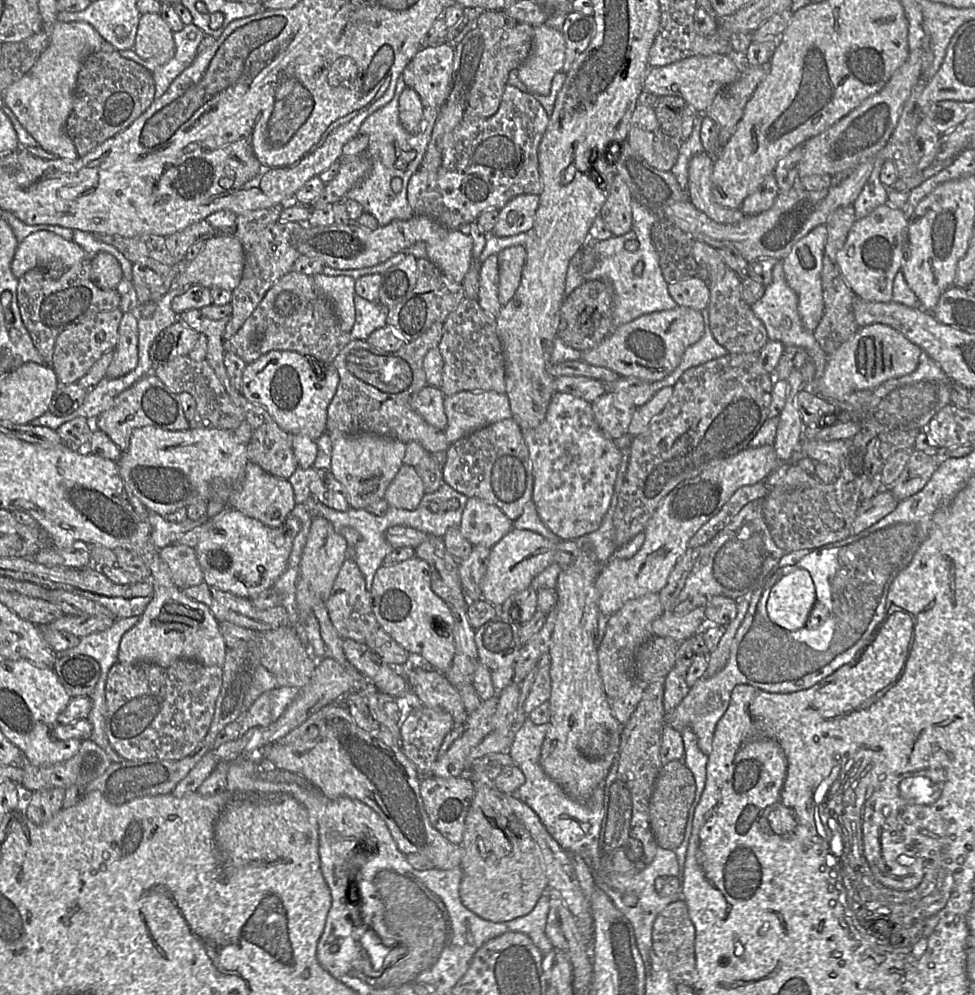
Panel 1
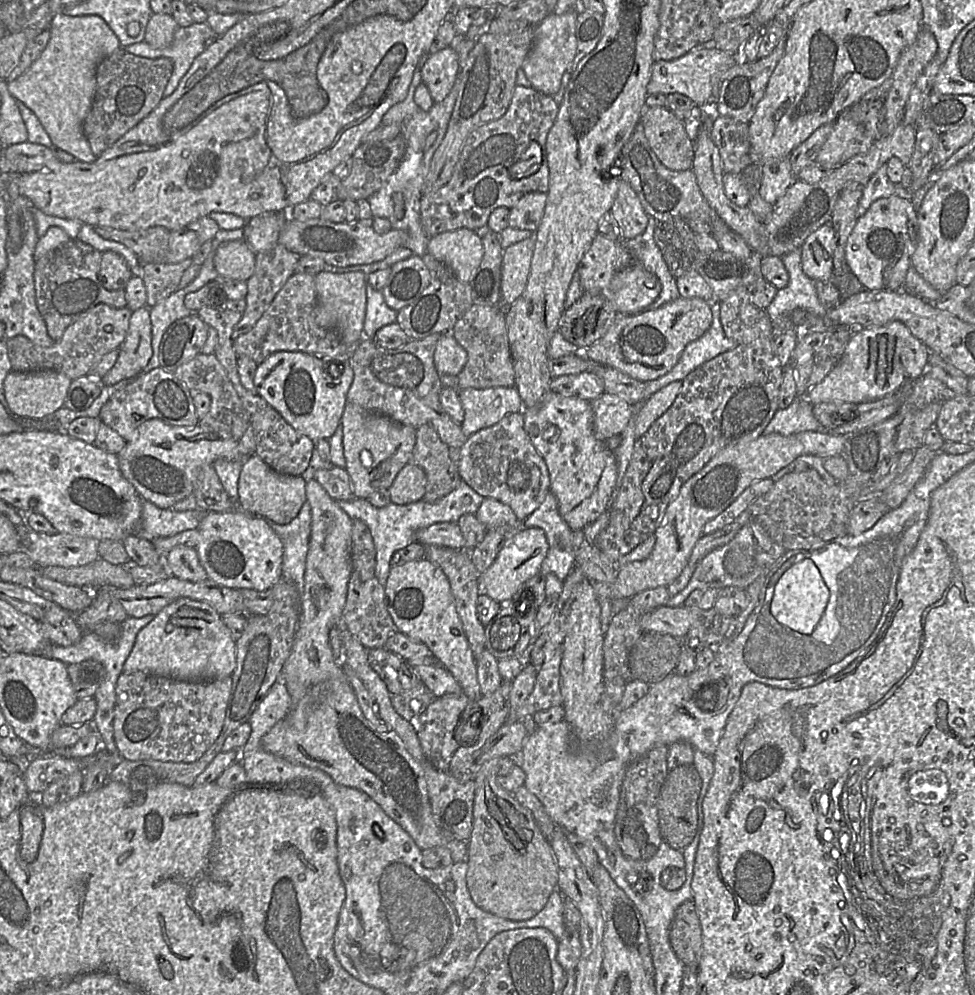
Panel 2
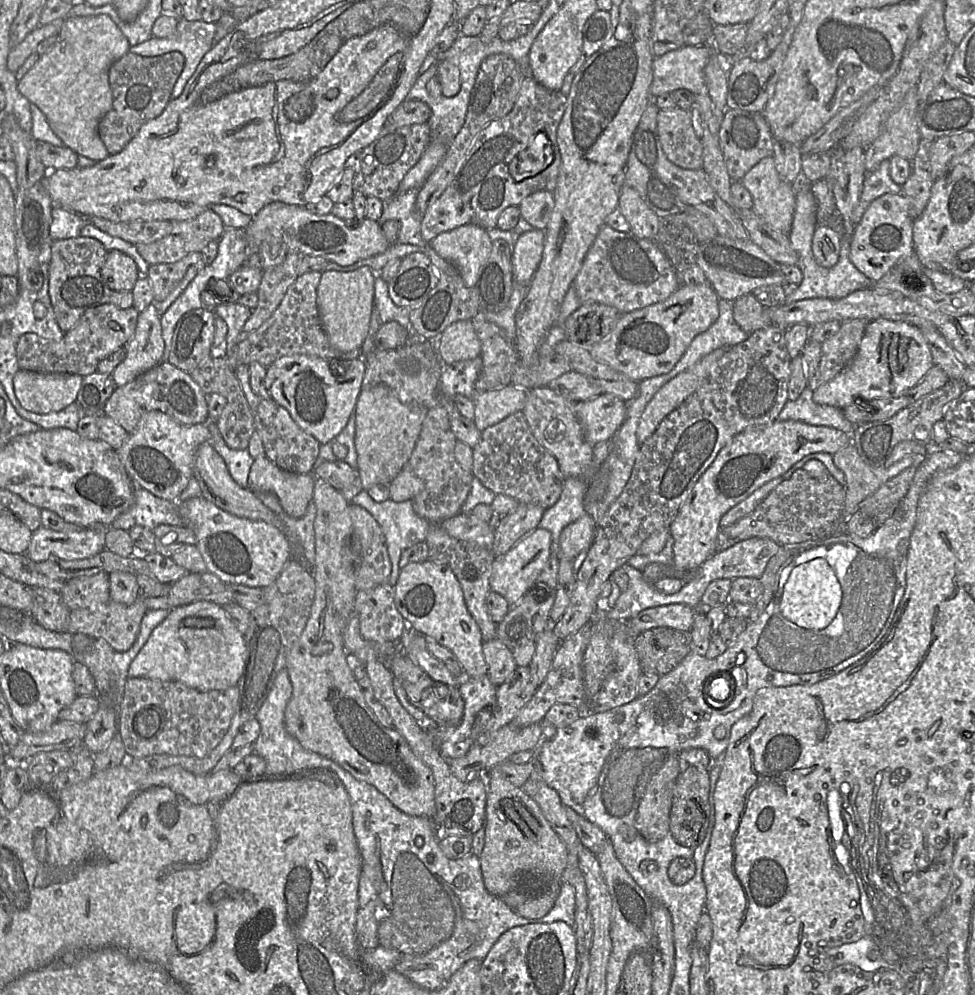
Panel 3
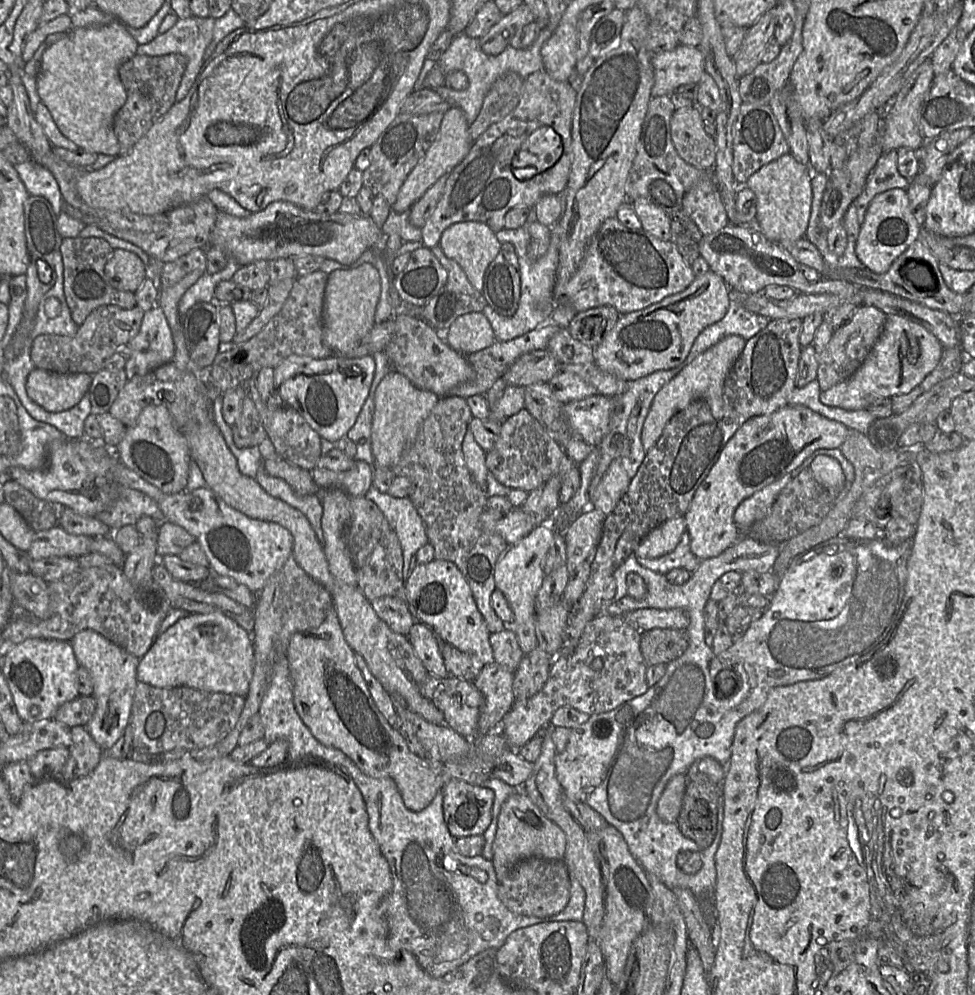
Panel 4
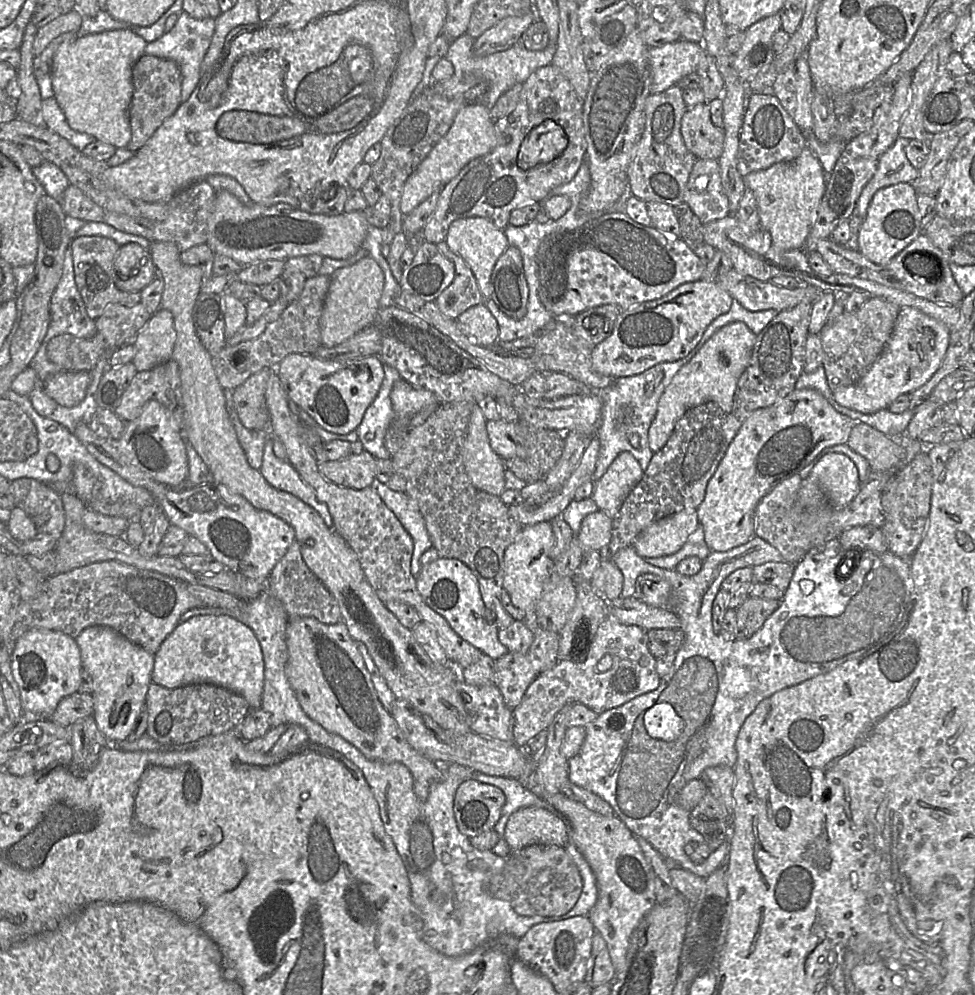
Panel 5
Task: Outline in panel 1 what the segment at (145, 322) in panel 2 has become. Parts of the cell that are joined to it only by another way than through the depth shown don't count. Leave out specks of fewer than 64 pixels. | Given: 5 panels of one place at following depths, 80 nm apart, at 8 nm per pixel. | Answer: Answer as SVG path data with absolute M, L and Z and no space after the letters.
M135 312L124 313L119 324L119 339L114 349L115 355L106 371L108 379L122 377L138 364L138 321Z

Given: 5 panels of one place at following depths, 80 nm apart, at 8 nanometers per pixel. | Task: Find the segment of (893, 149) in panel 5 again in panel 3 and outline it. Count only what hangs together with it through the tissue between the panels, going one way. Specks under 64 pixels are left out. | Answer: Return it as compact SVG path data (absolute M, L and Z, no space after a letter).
M886 159L863 182L863 190L859 201L852 212L852 222L856 226L870 203L885 194L900 194L902 186L896 184L890 176L890 159Z

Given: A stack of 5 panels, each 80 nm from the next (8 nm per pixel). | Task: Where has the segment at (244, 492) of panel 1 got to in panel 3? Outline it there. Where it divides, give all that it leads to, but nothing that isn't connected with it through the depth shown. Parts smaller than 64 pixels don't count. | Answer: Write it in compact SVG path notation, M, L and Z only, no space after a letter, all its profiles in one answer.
M264 456L254 459L247 487L257 495L266 492L275 494L283 512L297 519L312 500L314 479L311 473L283 470Z

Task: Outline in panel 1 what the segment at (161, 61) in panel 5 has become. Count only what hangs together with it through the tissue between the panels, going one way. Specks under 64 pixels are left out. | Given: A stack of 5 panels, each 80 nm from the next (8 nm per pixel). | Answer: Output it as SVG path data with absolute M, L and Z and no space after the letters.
M105 41L100 50L83 60L73 95L73 108L66 121L66 133L79 156L84 156L128 128L155 100L155 83L151 72L137 62L124 58Z

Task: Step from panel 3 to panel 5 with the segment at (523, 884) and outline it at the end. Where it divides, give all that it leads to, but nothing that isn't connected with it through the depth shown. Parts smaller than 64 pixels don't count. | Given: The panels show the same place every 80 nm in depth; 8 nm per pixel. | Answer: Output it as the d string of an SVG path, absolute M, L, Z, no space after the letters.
M523 807L509 816L501 839L511 853L530 845L564 847L569 841L568 828L567 820L554 811Z

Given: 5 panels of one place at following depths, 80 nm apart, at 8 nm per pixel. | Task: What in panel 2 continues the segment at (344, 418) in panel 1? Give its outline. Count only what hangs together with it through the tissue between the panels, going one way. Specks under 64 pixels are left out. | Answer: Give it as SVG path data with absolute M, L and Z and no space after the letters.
M441 333L431 334L424 338L409 340L397 348L383 348L372 339L361 339L348 361L353 369L354 378L347 393L347 402L358 405L368 413L385 415L415 428L429 424L449 447L460 448L467 440L467 436L463 433L461 424L454 421L440 403L440 390L443 386L434 363L434 352L440 337Z

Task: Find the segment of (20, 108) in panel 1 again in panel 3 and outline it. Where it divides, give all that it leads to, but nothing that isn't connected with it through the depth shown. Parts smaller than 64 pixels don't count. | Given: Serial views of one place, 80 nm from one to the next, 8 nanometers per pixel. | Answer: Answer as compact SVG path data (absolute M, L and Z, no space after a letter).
M107 14L67 16L63 19L57 35L56 42L18 80L17 88L30 103L36 105L45 114L51 129L62 140L65 147L72 149L79 156L98 162L110 155L98 133L99 121L111 109L113 103L109 69L113 62L129 52L131 45Z

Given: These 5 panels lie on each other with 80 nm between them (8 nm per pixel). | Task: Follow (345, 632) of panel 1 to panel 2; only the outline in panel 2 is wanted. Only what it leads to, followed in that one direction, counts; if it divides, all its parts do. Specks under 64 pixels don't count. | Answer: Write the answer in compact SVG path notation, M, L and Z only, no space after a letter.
M352 572L348 582L341 620L348 632L367 649L384 647L390 635L397 632L386 608L384 585L375 578L362 581L355 572Z

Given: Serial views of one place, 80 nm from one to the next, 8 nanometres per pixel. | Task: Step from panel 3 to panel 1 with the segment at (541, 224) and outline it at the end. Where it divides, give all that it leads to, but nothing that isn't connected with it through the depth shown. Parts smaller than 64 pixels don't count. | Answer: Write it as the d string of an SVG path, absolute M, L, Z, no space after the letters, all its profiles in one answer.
M521 194L513 197L504 207L498 210L497 222L492 231L486 234L493 234L497 237L507 237L529 231L534 225L538 204L539 195L536 194Z

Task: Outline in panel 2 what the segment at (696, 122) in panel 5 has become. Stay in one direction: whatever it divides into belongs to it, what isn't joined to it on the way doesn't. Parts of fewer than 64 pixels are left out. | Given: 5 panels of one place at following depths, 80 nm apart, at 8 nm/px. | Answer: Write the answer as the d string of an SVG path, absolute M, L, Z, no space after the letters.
M646 107L639 123L664 166L678 171L691 169L695 141L688 137L684 120L677 118L666 107Z

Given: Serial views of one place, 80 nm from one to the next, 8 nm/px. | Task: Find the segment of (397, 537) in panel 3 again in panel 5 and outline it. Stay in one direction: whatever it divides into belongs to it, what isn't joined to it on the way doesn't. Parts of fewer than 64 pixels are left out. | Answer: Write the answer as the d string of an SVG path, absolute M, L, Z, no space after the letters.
M374 479L370 487L380 496L384 504L394 513L396 518L400 521L404 529L409 533L413 540L413 555L411 562L411 572L417 575L422 567L419 563L421 555L430 547L433 546L430 535L426 529L426 524L423 516L421 515L417 505L405 492L397 492L391 490L387 484L381 483L379 480Z

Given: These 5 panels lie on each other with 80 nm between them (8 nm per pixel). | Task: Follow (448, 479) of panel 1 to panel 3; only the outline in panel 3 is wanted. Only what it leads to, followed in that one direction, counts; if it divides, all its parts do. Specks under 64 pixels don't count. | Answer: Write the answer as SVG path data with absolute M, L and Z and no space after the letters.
M523 411L515 412L481 432L479 442L473 447L471 473L474 479L497 495L504 494L513 497L519 504L536 504L546 509L558 501L566 479L555 457L533 436Z

